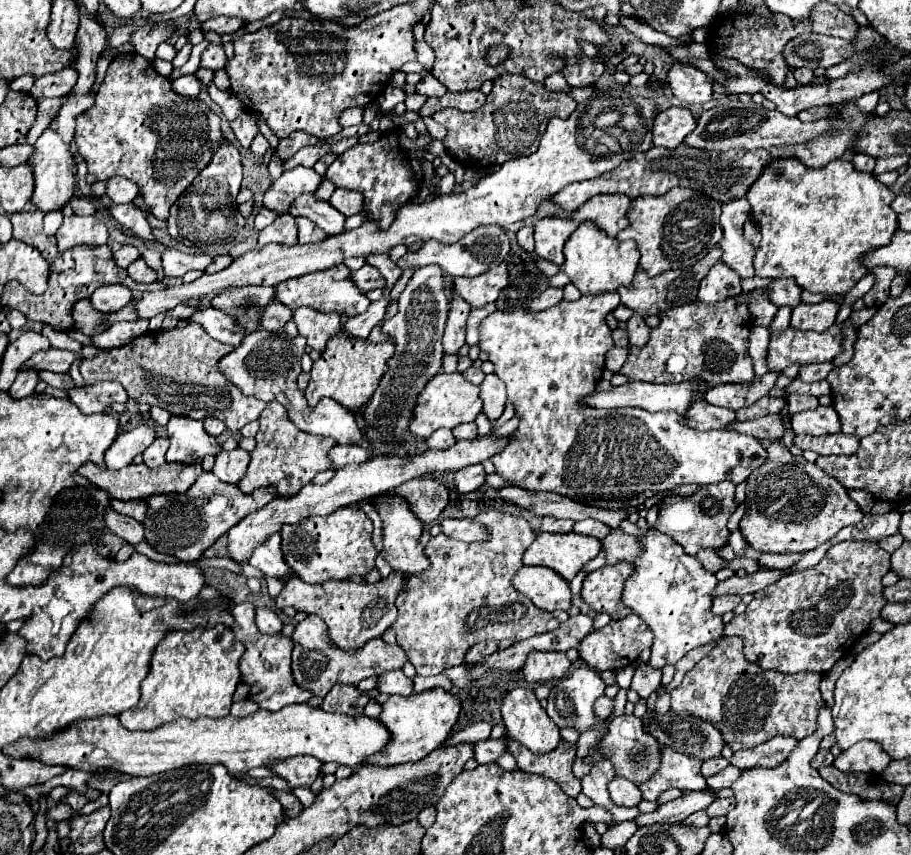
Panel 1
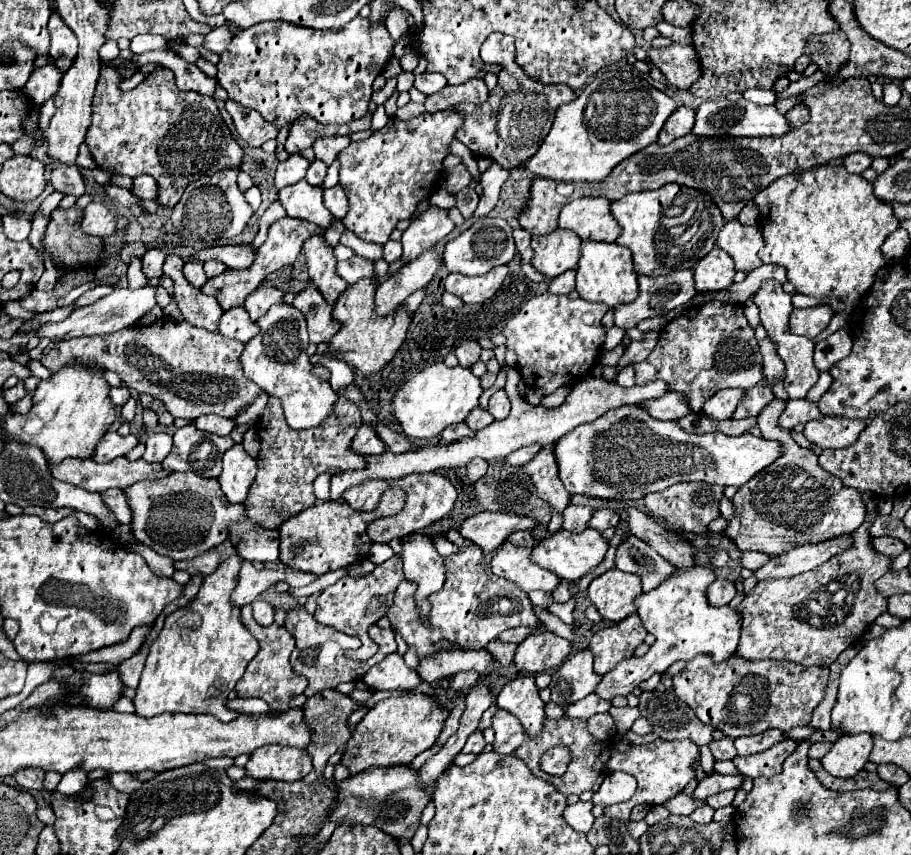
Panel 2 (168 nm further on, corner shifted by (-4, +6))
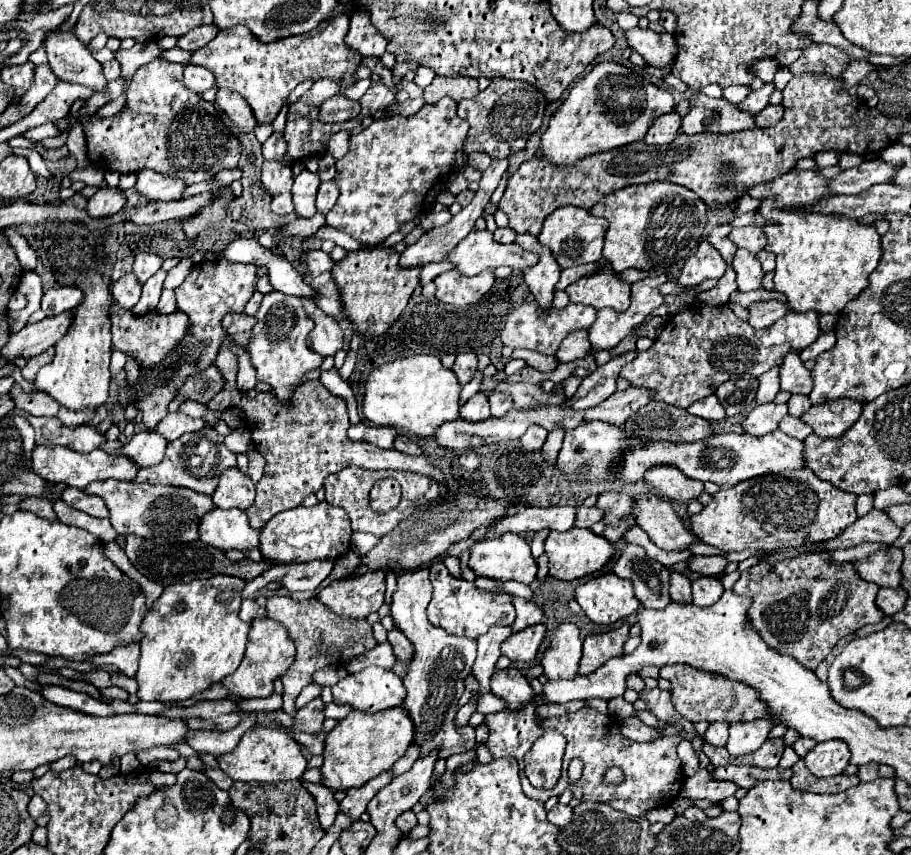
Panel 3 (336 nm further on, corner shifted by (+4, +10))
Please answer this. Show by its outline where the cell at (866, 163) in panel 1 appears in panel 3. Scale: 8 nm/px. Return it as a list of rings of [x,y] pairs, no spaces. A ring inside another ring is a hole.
[[[820,151],[820,155],[814,155],[812,159],[816,161],[818,167],[832,167],[832,165],[838,165],[840,151]]]

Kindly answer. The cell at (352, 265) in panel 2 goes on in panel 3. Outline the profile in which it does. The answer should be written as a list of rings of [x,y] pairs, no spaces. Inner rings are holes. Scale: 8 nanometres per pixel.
[[[308,251],[306,255],[306,275],[318,277],[324,271],[330,271],[334,267],[334,261],[324,251]]]

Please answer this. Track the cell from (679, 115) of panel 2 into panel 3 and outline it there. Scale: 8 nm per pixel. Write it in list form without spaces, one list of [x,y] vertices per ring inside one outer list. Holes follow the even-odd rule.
[[[676,111],[658,117],[656,123],[652,123],[652,127],[648,129],[644,143],[648,143],[648,145],[672,143],[672,139],[676,139],[676,135],[680,131],[680,123],[682,123],[682,117],[676,115]]]

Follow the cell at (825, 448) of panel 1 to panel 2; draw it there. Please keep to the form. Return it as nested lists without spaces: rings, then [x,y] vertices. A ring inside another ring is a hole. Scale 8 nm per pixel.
[[[822,417],[820,421],[808,421],[804,427],[804,437],[818,445],[820,449],[842,449],[860,437],[866,423],[846,417]]]

